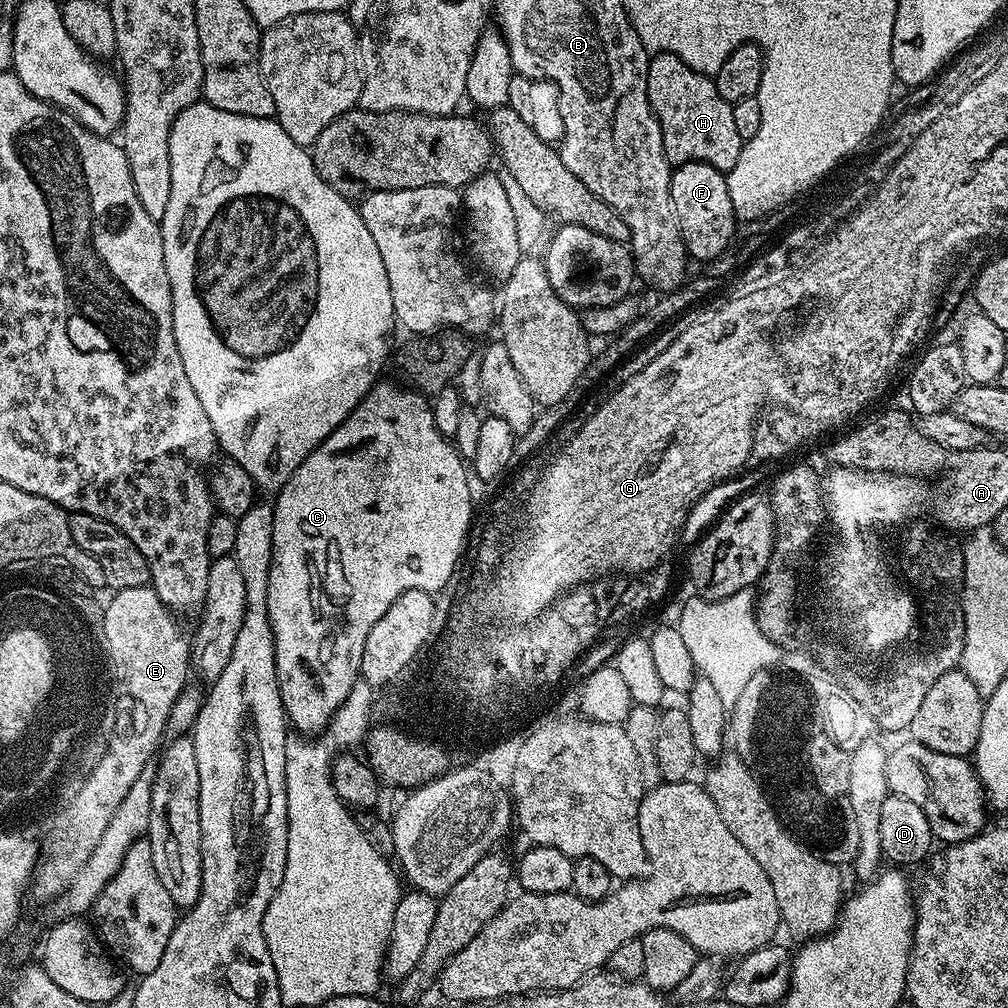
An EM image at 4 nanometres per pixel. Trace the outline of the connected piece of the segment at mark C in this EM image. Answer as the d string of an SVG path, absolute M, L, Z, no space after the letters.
M378 382L364 395L360 405L304 459L302 466L294 470L294 474L274 496L276 509L270 517L272 565L268 579L268 613L270 626L274 630L274 646L276 647L274 658L284 715L287 723L295 731L297 728L300 731L297 733L300 734L323 733L331 717L346 701L356 680L361 679L360 663L362 650L366 650L366 638L370 638L370 630L374 630L374 622L378 622L378 618L382 618L382 614L390 610L390 602L406 594L406 590L439 593L439 588L444 588L451 582L452 575L456 572L456 563L460 564L465 555L465 541L468 538L474 513L472 488L468 485L469 473L466 471L465 461L456 449L455 443L438 430L429 401L421 393L411 386L399 388L396 384L384 383Z

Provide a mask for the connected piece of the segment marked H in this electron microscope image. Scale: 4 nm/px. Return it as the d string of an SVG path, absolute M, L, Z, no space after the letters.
M657 52L648 62L648 97L662 130L669 165L706 162L726 174L738 162L745 141L734 126L732 105L718 94L713 77L686 66L674 54Z

